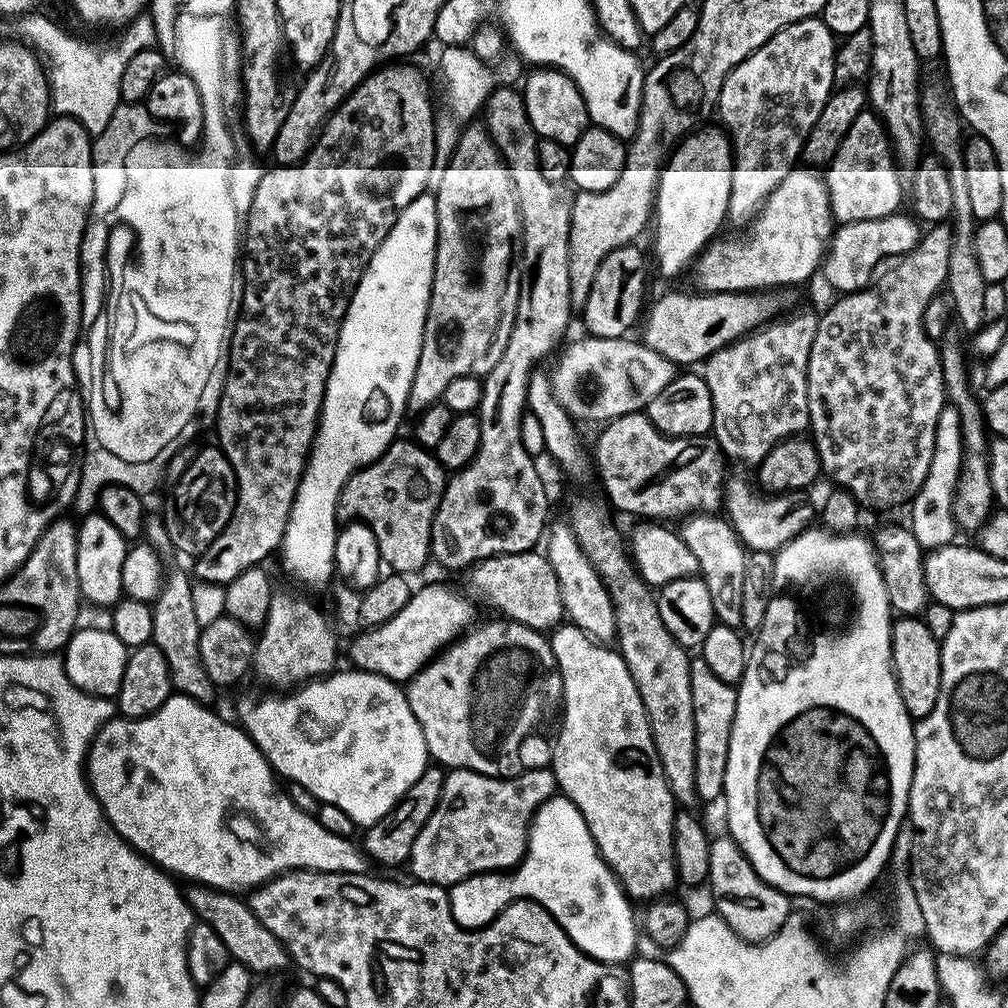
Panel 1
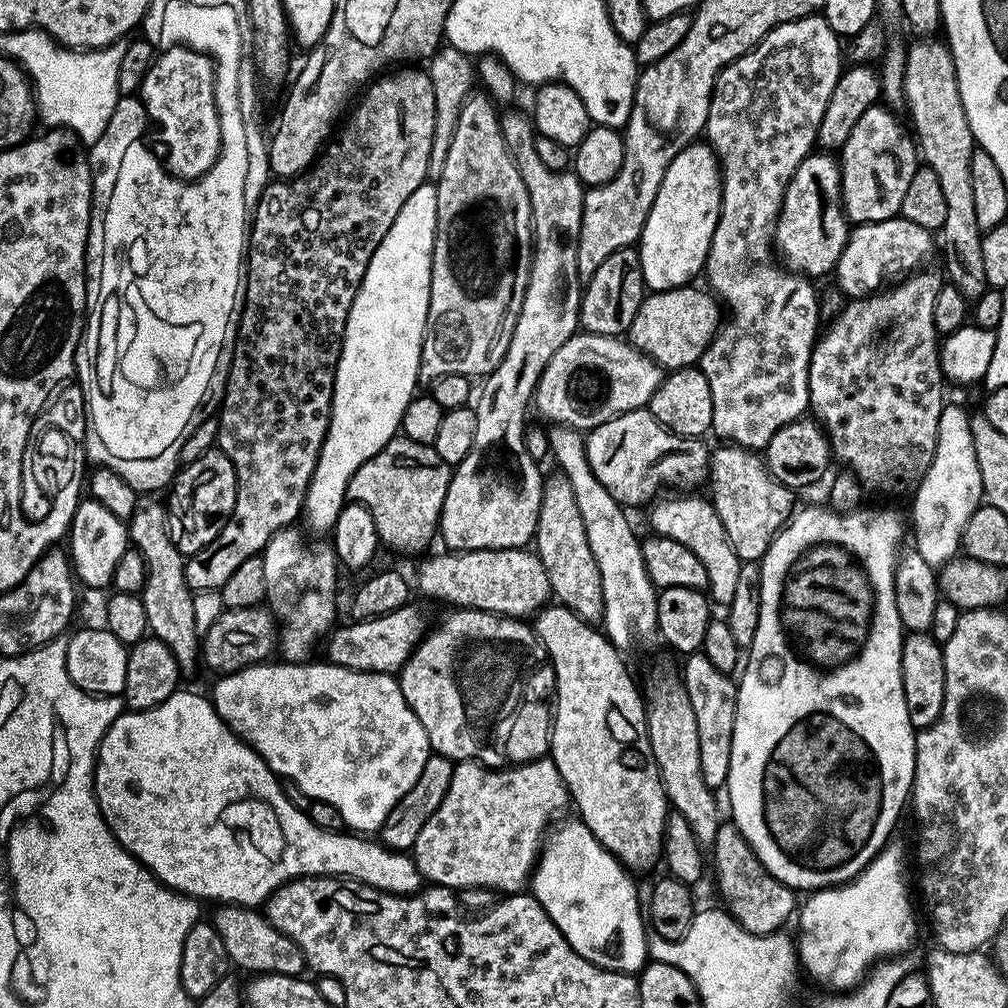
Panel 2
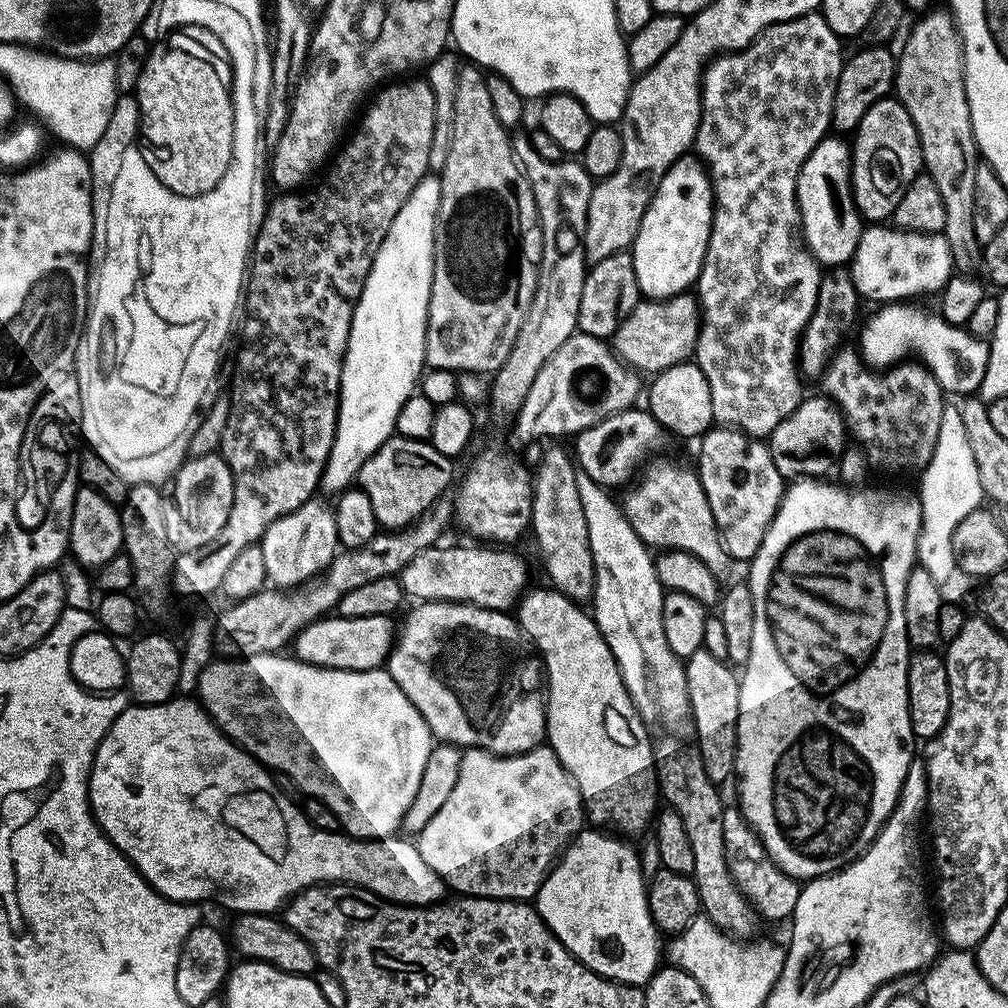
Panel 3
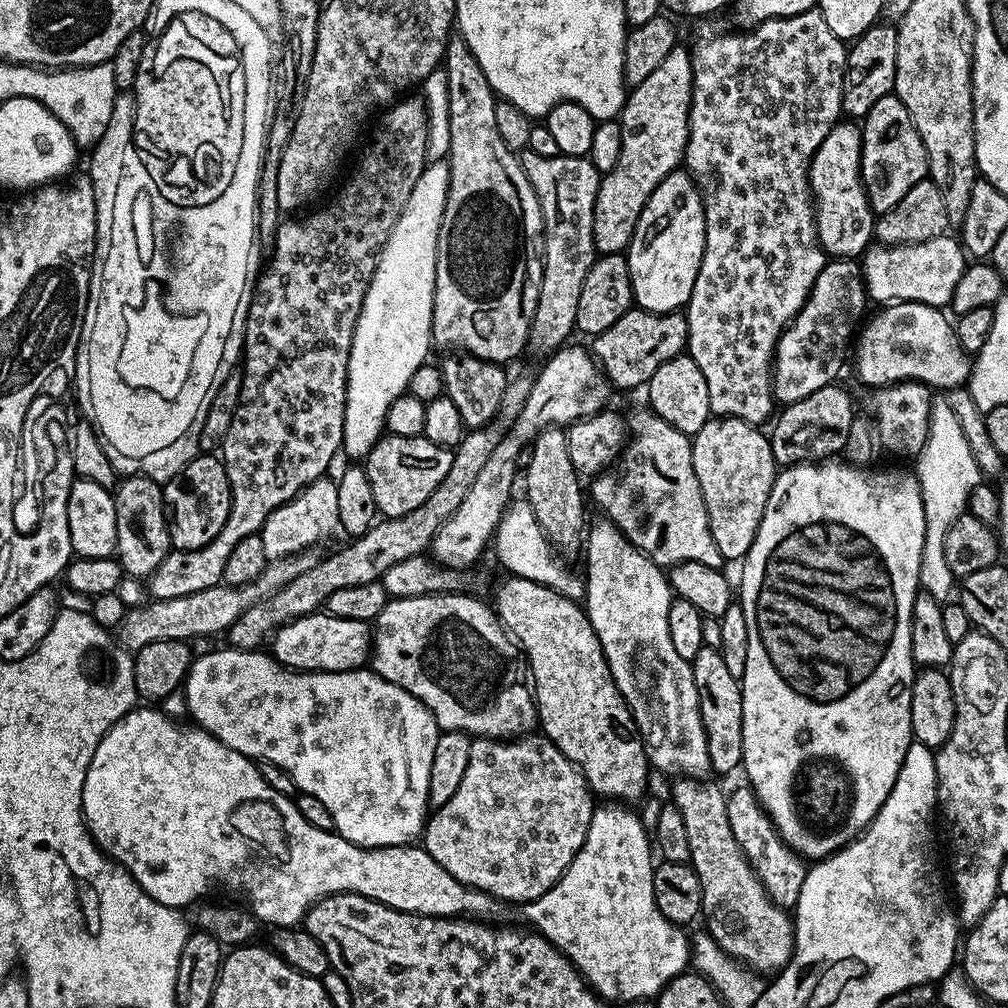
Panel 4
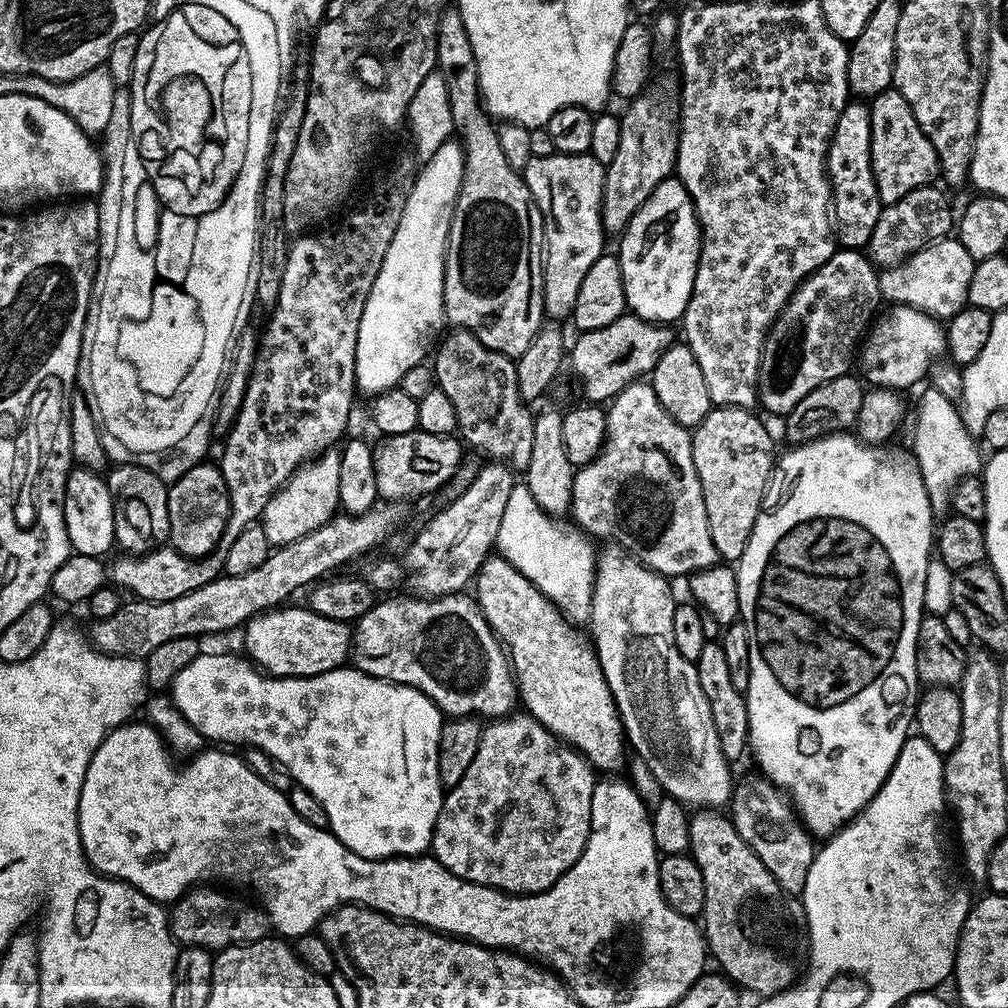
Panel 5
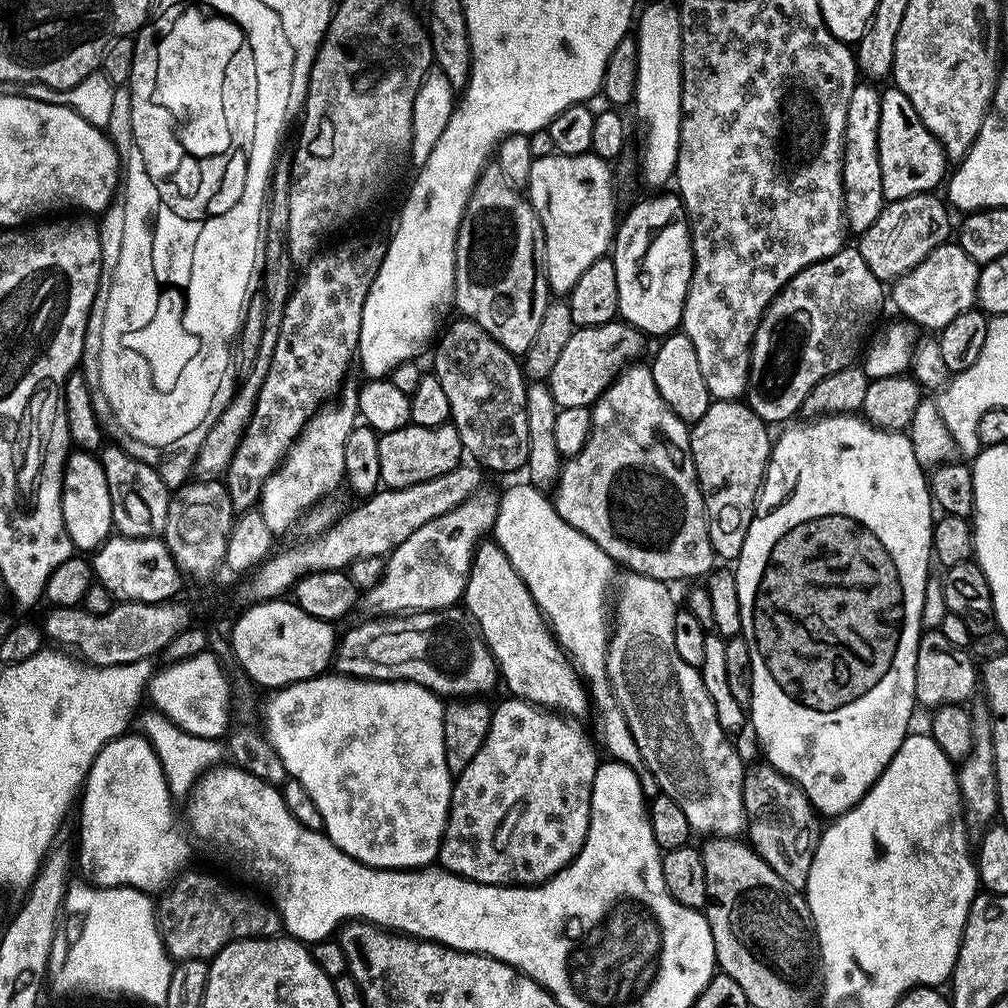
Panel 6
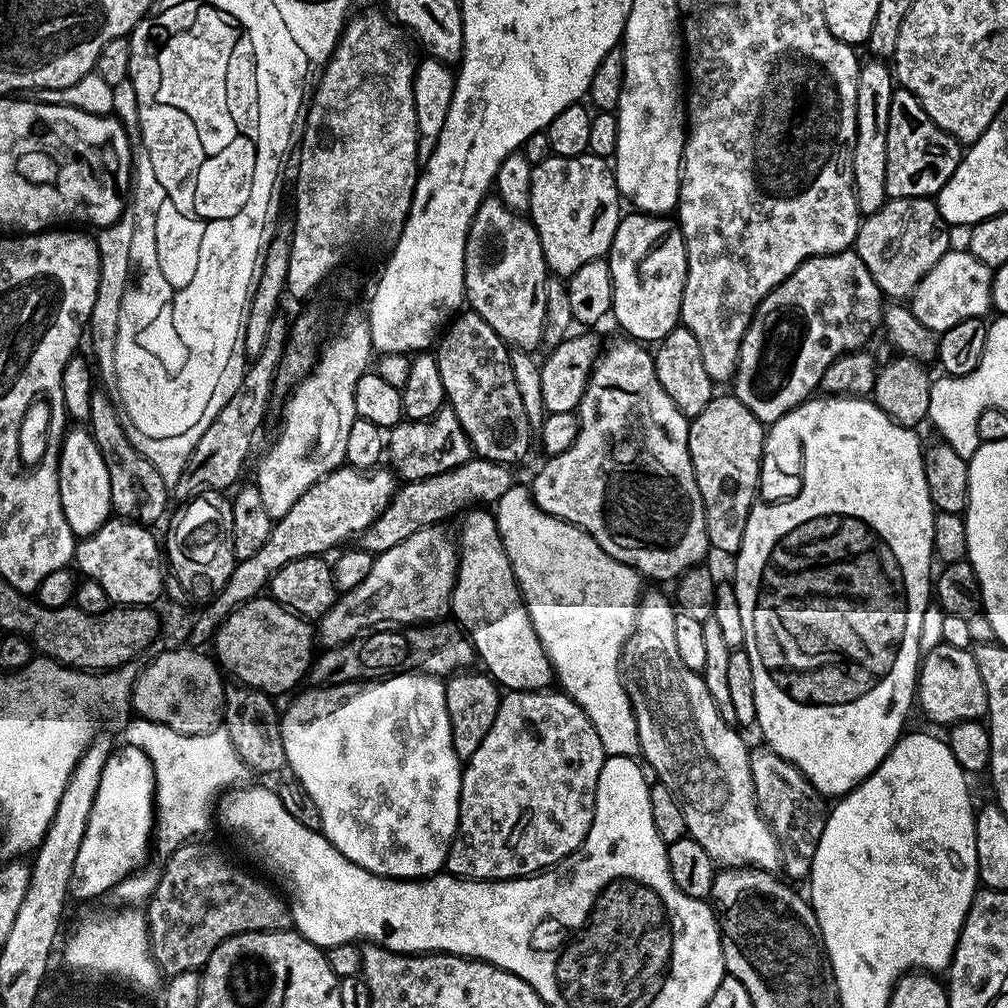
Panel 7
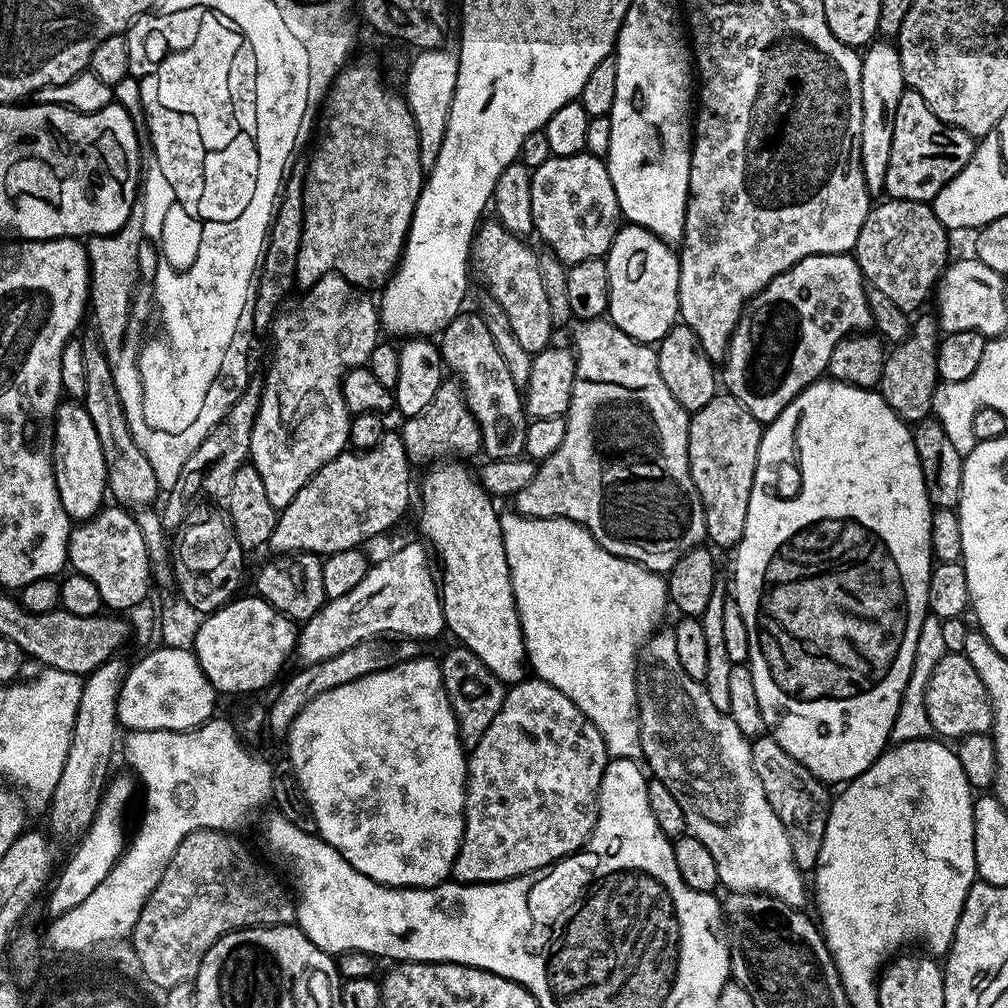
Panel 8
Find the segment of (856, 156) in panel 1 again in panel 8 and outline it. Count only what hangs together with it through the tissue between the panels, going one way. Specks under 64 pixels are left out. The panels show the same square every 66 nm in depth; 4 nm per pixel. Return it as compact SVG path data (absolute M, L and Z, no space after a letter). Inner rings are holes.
M906 90L902 98L898 98L898 110L894 114L894 143L890 145L890 167L886 169L883 191L893 200L931 202L938 194L938 190L949 184L964 169L966 162L970 162L976 146L977 141L970 134L966 134L966 130L958 130L941 122L934 114L934 110L926 106L922 94Z

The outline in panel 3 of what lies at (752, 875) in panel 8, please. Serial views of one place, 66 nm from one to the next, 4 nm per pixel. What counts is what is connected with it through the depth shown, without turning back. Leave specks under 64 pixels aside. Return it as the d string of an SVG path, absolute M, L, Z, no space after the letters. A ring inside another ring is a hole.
M577 471L578 495L582 501L582 510L586 513L586 530L590 534L590 554L594 558L596 588L592 592L590 612L596 621L606 646L618 662L624 688L630 694L634 706L640 712L645 724L664 728L668 734L684 734L689 731L692 718L692 707L686 690L684 660L675 656L666 642L666 630L662 630L662 602L666 590L658 582L656 562L648 545L634 534L634 526L626 518L623 507L618 503L609 489L594 482L585 472Z

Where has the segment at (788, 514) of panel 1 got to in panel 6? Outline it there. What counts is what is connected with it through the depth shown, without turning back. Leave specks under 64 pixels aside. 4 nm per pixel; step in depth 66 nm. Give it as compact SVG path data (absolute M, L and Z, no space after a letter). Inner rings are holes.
M713 400L706 414L691 425L692 461L704 499L710 546L721 561L739 560L742 542L746 542L746 534L757 515L756 495L760 492L760 483L768 468L768 455L772 452L768 432L769 425L740 400Z

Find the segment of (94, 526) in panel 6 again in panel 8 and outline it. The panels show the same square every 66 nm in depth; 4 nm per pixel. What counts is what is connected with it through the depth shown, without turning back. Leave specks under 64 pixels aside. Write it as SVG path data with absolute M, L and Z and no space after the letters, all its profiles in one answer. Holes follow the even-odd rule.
M64 402L56 409L52 434L52 477L62 510L66 510L73 522L92 519L105 503L108 487L106 462L102 458L98 430L94 430L94 422L90 422L90 414L86 414L83 403Z

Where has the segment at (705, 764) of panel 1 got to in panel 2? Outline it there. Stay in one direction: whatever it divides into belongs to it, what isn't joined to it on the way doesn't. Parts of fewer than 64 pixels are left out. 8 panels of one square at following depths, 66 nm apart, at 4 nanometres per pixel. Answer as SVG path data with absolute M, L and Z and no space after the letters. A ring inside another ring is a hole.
M697 650L685 660L688 661L684 664L682 679L686 686L686 694L690 694L690 706L694 710L694 718L698 718L698 754L702 761L702 779L706 781L706 786L710 786L714 790L720 790L727 785L728 775L730 774L730 746L734 742L734 718L736 717L736 689L738 684L729 673L718 670L718 666L714 666L714 662L710 662L710 658L706 658L703 651Z

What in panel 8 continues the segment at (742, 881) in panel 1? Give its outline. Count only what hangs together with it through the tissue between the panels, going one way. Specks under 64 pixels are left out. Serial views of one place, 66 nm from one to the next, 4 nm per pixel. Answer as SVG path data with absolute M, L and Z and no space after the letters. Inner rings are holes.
M761 734L751 741L754 774L758 774L758 782L762 782L762 790L766 790L766 798L778 814L778 822L786 830L790 838L790 850L794 854L794 862L800 871L808 874L818 862L818 854L822 854L822 838L826 838L826 822L830 818L834 799L829 785L819 780L802 762L790 758L782 746L770 734Z

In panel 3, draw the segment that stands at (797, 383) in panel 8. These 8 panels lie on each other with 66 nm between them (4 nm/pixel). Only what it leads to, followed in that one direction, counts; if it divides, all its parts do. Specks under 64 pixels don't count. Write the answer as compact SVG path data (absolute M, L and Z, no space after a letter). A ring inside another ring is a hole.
M833 267L823 273L814 314L808 325L804 327L804 335L800 338L798 367L805 377L823 377L833 352L845 343L844 335L851 330L860 304L862 305L862 300L856 294L851 271L845 270L843 267Z

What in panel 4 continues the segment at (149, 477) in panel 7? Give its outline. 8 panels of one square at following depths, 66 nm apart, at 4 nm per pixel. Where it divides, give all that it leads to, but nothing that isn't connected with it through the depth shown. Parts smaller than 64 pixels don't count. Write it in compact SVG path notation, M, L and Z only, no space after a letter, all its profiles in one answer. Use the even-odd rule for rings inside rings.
M125 475L114 489L116 498L116 550L121 569L132 576L150 578L168 557L172 535L168 532L170 519L164 503L164 489L151 478Z

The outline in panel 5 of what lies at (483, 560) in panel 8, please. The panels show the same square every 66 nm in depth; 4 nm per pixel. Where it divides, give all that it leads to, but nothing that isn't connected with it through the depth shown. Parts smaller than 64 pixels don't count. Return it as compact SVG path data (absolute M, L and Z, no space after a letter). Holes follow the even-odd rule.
M499 554L489 555L476 572L474 581L474 599L486 622L492 627L500 643L504 645L512 666L512 675L516 678L516 690L523 711L533 716L546 730L550 730L564 741L571 744L577 752L588 759L593 769L600 774L616 774L625 767L626 737L624 724L616 709L610 686L602 674L602 666L596 657L596 649L587 639L580 637L575 623L562 615L546 598L538 586L534 586L510 562Z

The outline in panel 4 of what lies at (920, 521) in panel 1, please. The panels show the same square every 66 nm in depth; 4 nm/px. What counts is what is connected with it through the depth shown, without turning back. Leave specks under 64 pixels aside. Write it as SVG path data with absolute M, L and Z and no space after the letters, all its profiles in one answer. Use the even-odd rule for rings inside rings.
M945 395L932 399L931 428L926 446L917 457L918 468L914 474L920 483L923 500L923 517L926 518L926 534L923 538L923 554L920 563L920 587L935 600L944 602L953 595L956 577L946 563L945 538L950 526L965 513L969 494L982 482L982 473L977 460L970 451L970 444L958 418Z

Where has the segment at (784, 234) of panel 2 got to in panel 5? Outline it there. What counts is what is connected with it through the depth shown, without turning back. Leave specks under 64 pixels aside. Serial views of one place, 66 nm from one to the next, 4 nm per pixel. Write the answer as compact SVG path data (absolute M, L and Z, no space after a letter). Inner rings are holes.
M849 102L844 105L836 123L832 140L828 143L828 174L832 186L833 221L837 243L846 250L863 249L874 232L883 204L874 182L870 158L870 114L864 102Z

